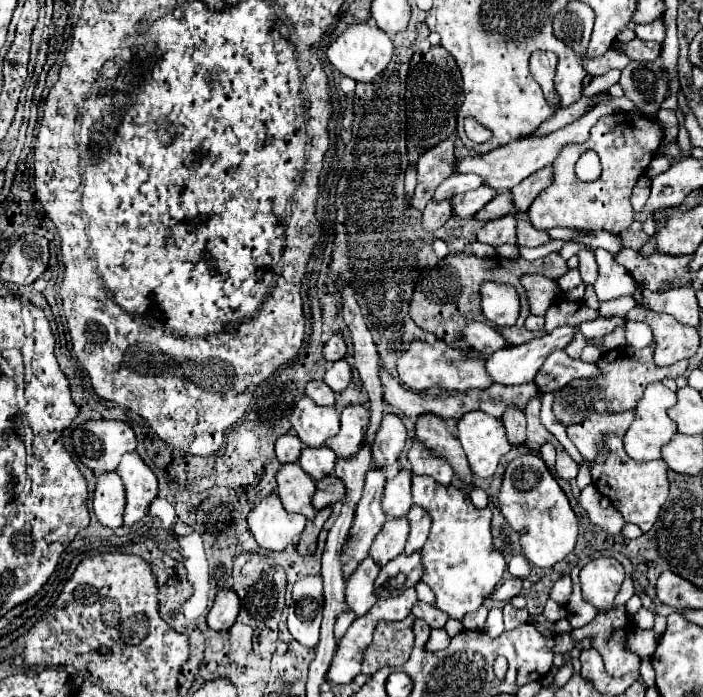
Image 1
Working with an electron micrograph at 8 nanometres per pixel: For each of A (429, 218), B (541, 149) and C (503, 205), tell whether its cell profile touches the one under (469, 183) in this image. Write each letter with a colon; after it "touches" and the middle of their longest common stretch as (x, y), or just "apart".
A: touches (441, 200)
B: touches (470, 172)
C: apart

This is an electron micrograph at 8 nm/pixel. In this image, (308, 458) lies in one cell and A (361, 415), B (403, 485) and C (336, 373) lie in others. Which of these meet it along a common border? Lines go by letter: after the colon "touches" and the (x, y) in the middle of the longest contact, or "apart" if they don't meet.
A: touches (332, 450)
B: apart
C: apart

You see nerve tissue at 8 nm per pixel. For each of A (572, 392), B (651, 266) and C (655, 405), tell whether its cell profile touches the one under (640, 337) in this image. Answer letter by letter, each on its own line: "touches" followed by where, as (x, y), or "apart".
A: touches (640, 347)
B: apart
C: apart

